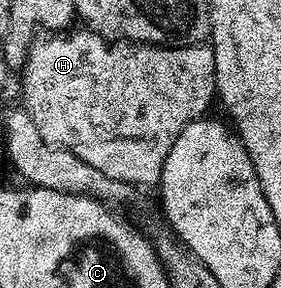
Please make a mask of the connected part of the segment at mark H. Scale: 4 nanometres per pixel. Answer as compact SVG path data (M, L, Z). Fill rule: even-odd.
M80 29L38 37L29 47L19 74L21 98L25 101L22 102L23 108L31 120L35 120L39 136L43 136L49 146L70 150L83 160L83 164L99 168L99 172L103 172L103 176L111 176L111 180L130 182L135 188L156 187L161 181L163 164L172 144L183 128L210 113L209 105L217 98L212 45L147 46L124 40L110 45L94 30Z

